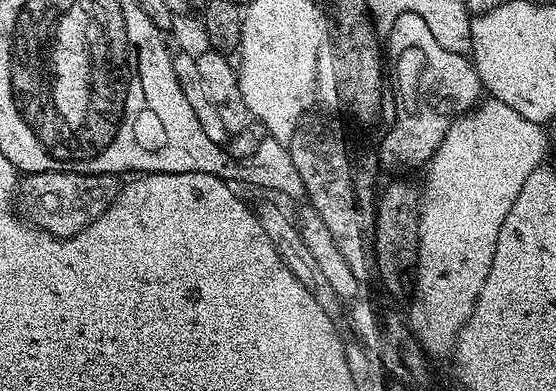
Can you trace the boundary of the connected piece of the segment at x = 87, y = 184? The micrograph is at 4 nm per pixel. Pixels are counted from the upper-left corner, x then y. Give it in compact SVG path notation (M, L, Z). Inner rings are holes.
M51 170L27 175L20 190L19 213L37 230L51 234L53 239L75 238L91 222L109 210L118 193L113 174L84 174Z

